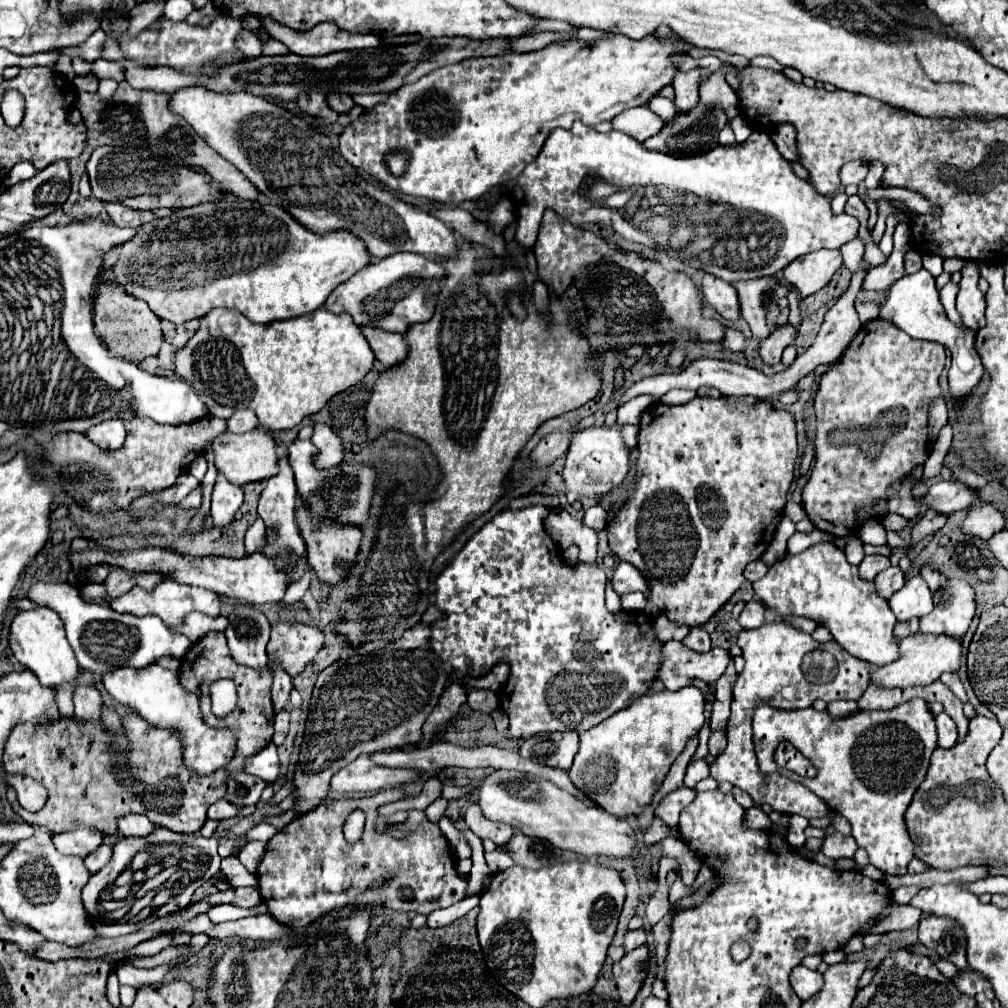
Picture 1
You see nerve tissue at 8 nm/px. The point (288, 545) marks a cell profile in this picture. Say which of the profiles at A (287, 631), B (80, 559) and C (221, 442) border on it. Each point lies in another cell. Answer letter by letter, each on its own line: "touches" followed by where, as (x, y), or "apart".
A: apart
B: touches (278, 564)
C: touches (274, 474)

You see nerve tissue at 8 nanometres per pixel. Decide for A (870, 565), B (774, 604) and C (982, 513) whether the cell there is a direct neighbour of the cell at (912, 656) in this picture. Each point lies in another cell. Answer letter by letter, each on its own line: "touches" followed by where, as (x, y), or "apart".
A: apart
B: touches (891, 661)
C: apart

